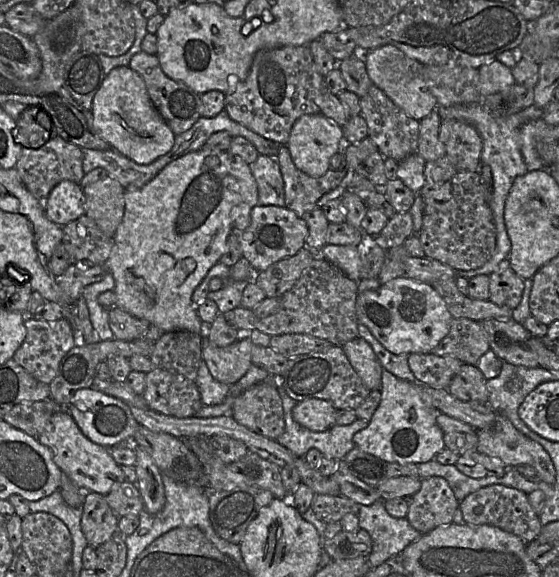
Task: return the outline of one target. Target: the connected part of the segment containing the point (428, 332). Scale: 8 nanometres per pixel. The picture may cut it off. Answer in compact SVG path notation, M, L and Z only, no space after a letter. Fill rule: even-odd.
M405 276L390 280L377 289L359 293L357 318L393 354L427 354L450 330L452 315L440 294L429 284Z

